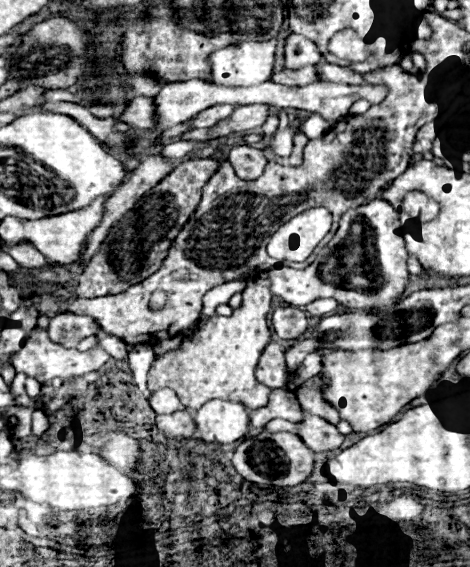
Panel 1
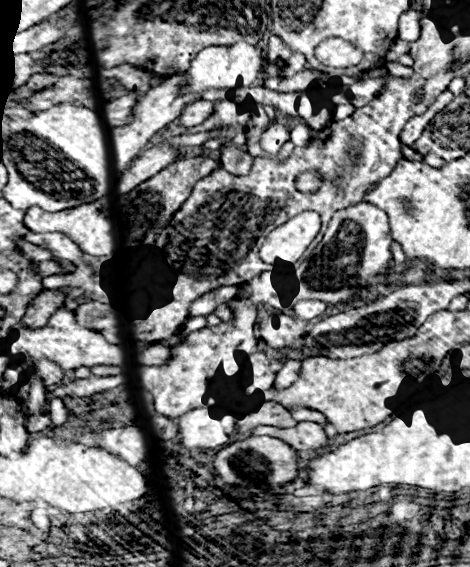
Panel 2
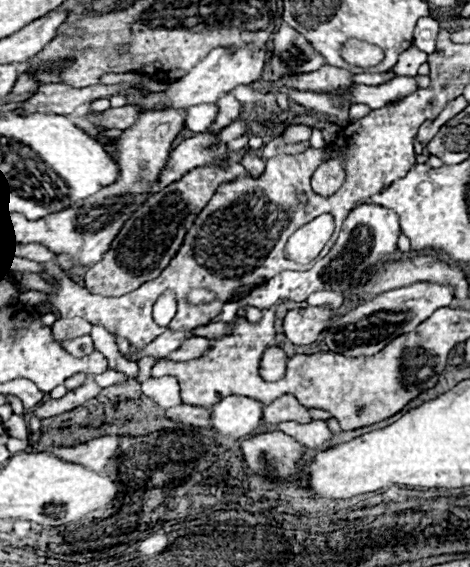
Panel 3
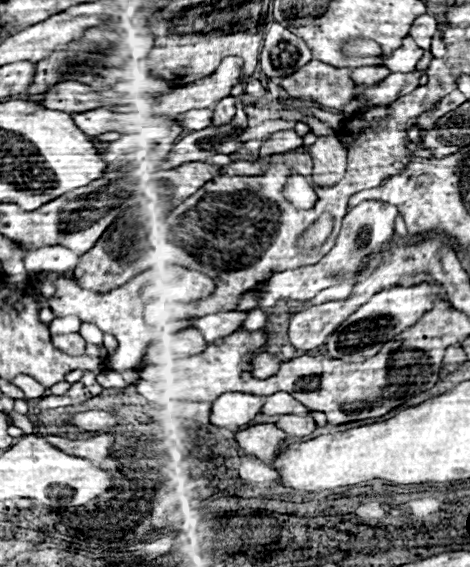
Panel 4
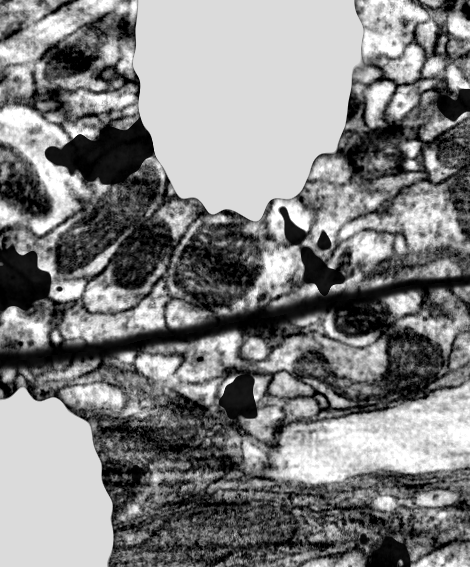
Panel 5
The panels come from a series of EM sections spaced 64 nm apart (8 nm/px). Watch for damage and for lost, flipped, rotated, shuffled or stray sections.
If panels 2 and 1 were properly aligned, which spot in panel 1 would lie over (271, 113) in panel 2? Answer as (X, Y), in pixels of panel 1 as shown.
(282, 111)

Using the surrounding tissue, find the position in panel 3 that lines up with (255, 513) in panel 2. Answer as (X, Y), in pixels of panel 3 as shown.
(277, 513)

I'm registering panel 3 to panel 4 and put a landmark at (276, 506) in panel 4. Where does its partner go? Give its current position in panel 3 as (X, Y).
(291, 522)

